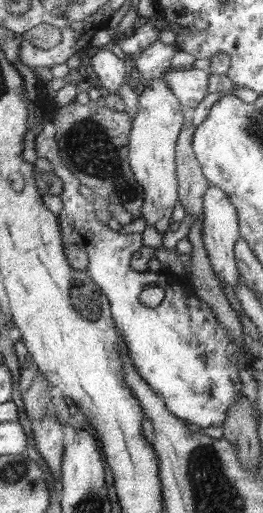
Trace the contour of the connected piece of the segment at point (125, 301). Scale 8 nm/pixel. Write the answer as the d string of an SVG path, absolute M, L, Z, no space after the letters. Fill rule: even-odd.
M53 101L47 106L50 111L45 111L46 116L42 121L42 128L39 134L35 135L34 147L37 157L47 159L53 165L52 172L64 182L63 190L59 193L63 201L63 209L57 214L64 243L77 244L87 252L89 264L86 271L111 302L116 332L120 332L126 349L129 351L129 358L137 369L137 374L157 393L157 396L163 399L167 410L172 412L175 417L196 424L203 429L223 426L229 416L228 410L235 406L239 402L239 398L243 396L242 384L239 382L235 364L245 363L244 348L231 340L228 332L215 318L212 308L206 302L201 301L195 294L189 295L191 287L181 284L181 280L177 280L177 276L170 276L169 272L161 275L139 274L139 271L131 270L131 266L129 266L131 256L142 247L141 233L117 233L115 230L111 230L107 223L103 223L101 220L97 220L97 216L93 216L93 204L89 204L89 200L77 192L80 180L73 172L63 166L63 162L59 158L60 146L55 139L56 124L54 118L51 117L55 111ZM153 286L161 286L165 290L163 302L155 308L139 302L139 294L146 288Z

